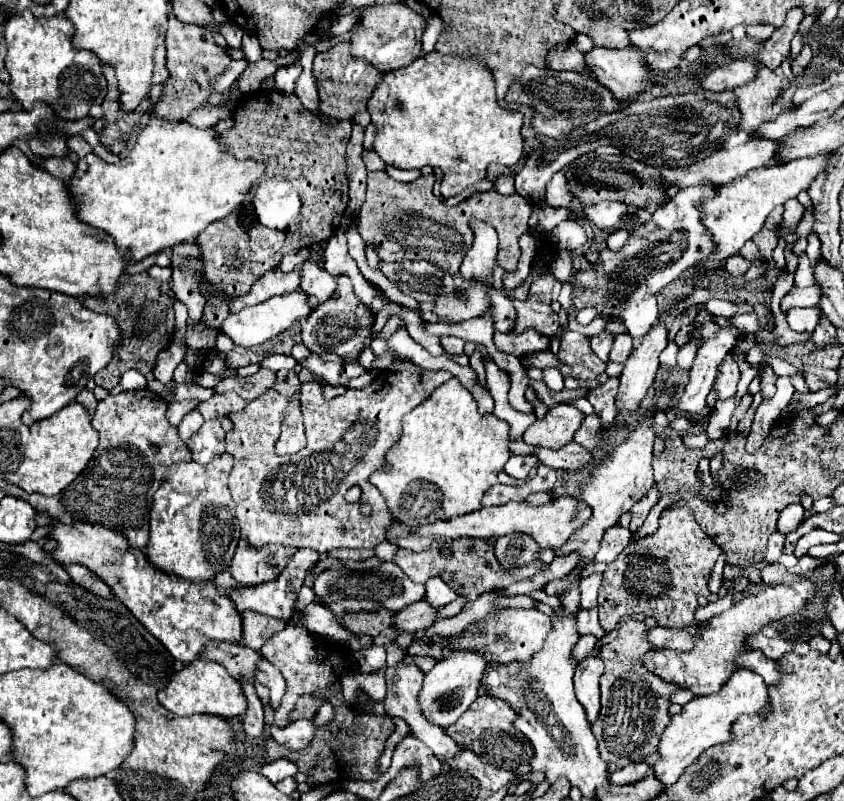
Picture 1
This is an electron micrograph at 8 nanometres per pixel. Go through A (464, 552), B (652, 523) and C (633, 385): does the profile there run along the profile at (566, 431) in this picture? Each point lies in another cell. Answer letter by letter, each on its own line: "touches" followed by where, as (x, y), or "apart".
A: apart
B: apart
C: apart

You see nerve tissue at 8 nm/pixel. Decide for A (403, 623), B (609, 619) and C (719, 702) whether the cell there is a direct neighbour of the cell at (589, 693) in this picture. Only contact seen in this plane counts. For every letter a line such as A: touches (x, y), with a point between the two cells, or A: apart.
A: apart
B: apart
C: apart

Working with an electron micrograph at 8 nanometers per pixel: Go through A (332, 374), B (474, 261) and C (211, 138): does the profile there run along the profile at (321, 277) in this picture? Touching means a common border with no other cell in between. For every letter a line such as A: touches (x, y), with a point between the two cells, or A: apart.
A: apart
B: apart
C: apart

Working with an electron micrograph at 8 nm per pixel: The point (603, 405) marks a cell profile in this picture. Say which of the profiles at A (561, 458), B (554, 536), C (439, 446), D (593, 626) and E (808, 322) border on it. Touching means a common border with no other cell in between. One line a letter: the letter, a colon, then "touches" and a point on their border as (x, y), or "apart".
A: apart
B: apart
C: apart
D: apart
E: apart

